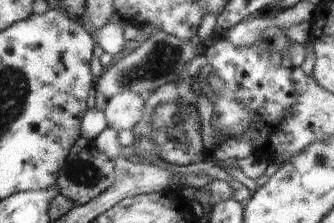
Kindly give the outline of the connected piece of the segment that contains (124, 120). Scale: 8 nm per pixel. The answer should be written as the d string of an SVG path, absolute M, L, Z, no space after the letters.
M131 89L118 93L108 101L104 111L108 127L117 132L133 130L144 118L145 104L146 96Z

